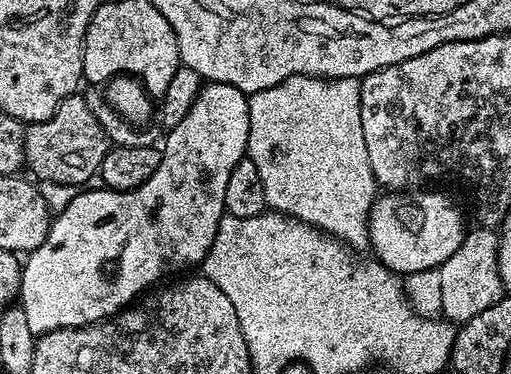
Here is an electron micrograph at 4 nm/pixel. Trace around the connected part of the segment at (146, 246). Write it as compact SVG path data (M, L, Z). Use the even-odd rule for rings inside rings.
M210 80L202 83L195 102L191 110L168 133L169 137L165 140L165 148L161 152L159 170L143 182L134 192L111 192L104 186L97 186L94 192L81 190L77 197L62 210L61 213L52 217L49 233L42 244L31 254L31 258L24 261L21 269L21 290L19 293L19 307L27 314L27 323L31 330L38 334L54 332L60 328L84 328L87 324L100 324L101 321L110 319L122 311L137 294L144 288L152 286L156 280L164 278L168 272L177 272L180 268L189 268L192 264L200 265L204 261L205 255L211 250L211 242L215 242L217 227L222 218L227 213L225 210L225 195L227 194L227 181L231 179L231 170L239 166L239 162L246 159L249 151L249 131L251 130L251 114L249 113L249 96L243 90L235 86L227 86L223 82Z

